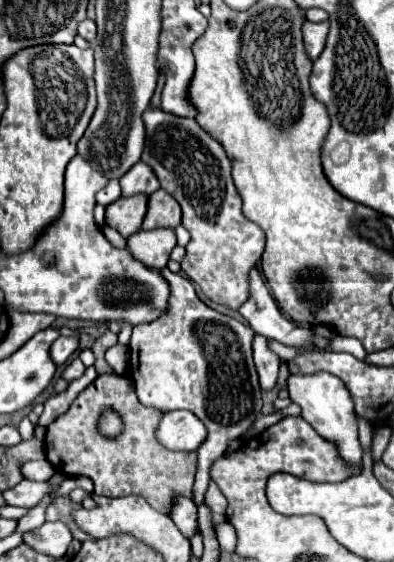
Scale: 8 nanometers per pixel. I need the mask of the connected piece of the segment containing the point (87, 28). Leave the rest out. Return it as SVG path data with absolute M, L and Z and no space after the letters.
M83 20L81 24L79 24L79 36L81 38L85 38L89 44L93 44L95 42L95 34L97 34L97 30L95 30L95 22L93 20Z

